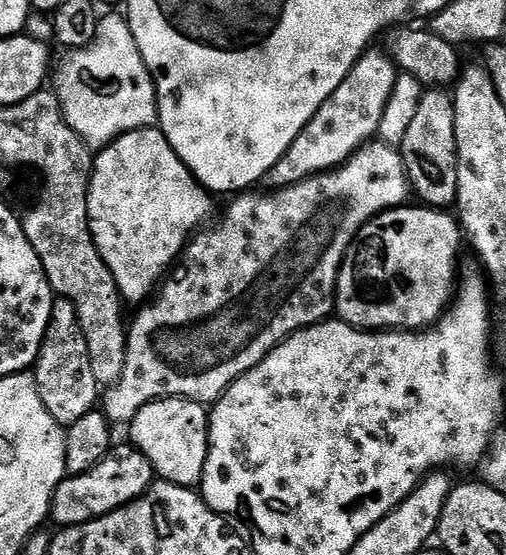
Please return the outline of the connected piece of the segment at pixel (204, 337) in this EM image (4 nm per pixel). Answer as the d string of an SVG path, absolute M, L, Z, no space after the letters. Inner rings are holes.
M379 139L367 142L357 149L343 165L337 165L336 168L329 169L327 173L314 173L311 177L295 181L293 185L281 185L271 191L273 193L241 191L235 194L229 200L232 202L225 207L224 214L216 222L213 220L192 234L178 258L178 264L167 274L163 284L155 290L154 296L139 306L140 314L133 321L131 318L126 329L128 342L126 343L126 365L122 367L122 375L112 385L107 386L102 393L102 412L109 421L131 423L139 409L146 407L146 403L159 401L161 397L185 397L188 401L197 401L199 405L211 406L228 390L228 386L233 381L239 379L246 371L253 369L273 347L285 341L290 333L296 333L299 329L329 320L334 313L336 280L348 245L371 217L376 216L377 213L385 213L387 209L403 206L407 202L404 200L410 197L408 176L404 170L404 161L400 157L399 148L387 145L385 141Z

